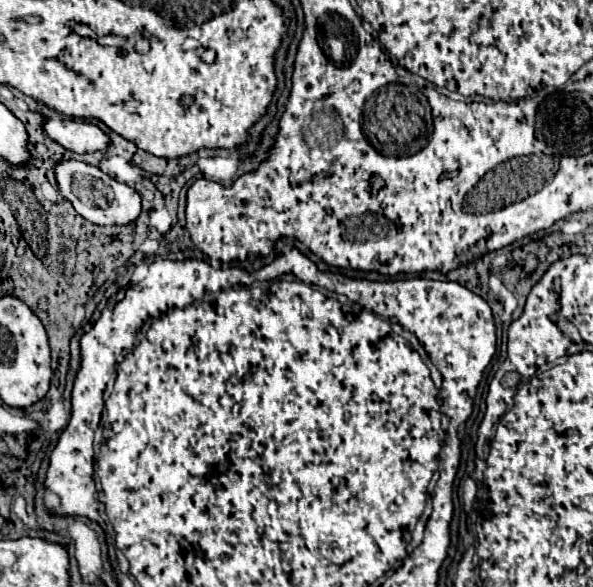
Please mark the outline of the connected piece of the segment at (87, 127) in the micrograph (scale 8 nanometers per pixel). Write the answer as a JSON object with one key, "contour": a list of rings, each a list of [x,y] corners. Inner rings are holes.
{"contour":[[[47,120],[43,124],[45,132],[61,144],[65,150],[77,152],[77,154],[93,154],[93,152],[105,152],[109,148],[109,136],[91,122],[77,122],[77,120]]]}

